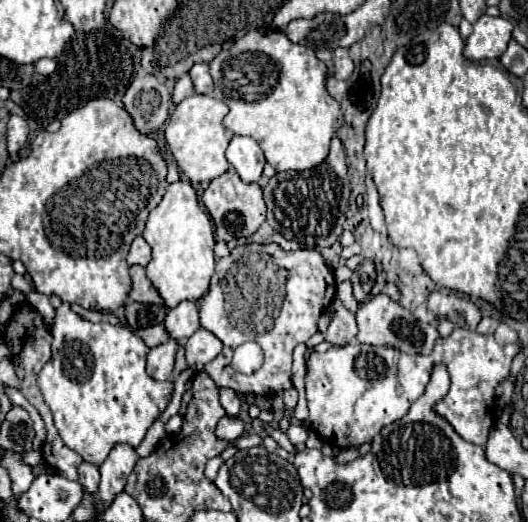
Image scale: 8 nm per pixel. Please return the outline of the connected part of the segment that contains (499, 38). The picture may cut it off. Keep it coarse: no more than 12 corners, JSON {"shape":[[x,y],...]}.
{"shape":[[480,16],[464,40],[472,62],[500,58],[512,38],[502,16]]}

